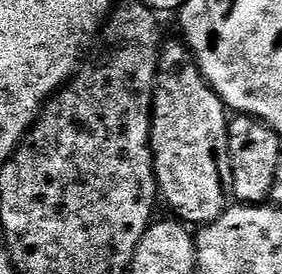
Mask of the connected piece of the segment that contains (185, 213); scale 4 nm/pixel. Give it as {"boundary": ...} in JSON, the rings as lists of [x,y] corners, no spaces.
{"boundary":[[[180,40],[173,41],[164,46],[161,50],[161,67],[157,74],[157,94],[153,96],[153,171],[157,175],[157,187],[160,196],[174,209],[176,216],[182,222],[188,223],[193,227],[200,227],[211,224],[213,220],[219,219],[226,208],[231,204],[231,182],[233,172],[231,171],[231,159],[229,158],[229,121],[227,120],[227,110],[225,104],[209,86],[208,81],[201,76],[201,71],[197,67],[196,61],[193,60],[192,53]]]}

